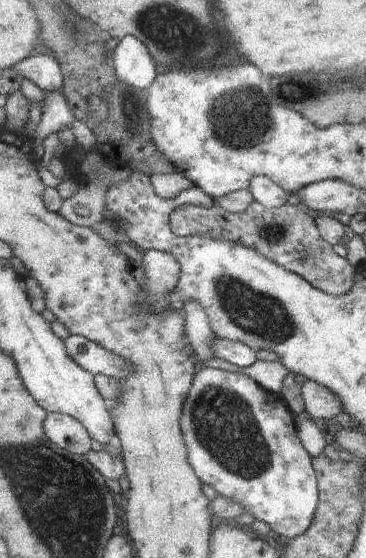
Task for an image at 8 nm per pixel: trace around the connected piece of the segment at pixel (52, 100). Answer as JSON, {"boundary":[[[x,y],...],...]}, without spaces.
{"boundary":[[[42,91],[44,93],[41,121],[33,133],[35,144],[41,144],[46,134],[61,131],[65,127],[73,127],[75,115],[59,91]]]}

